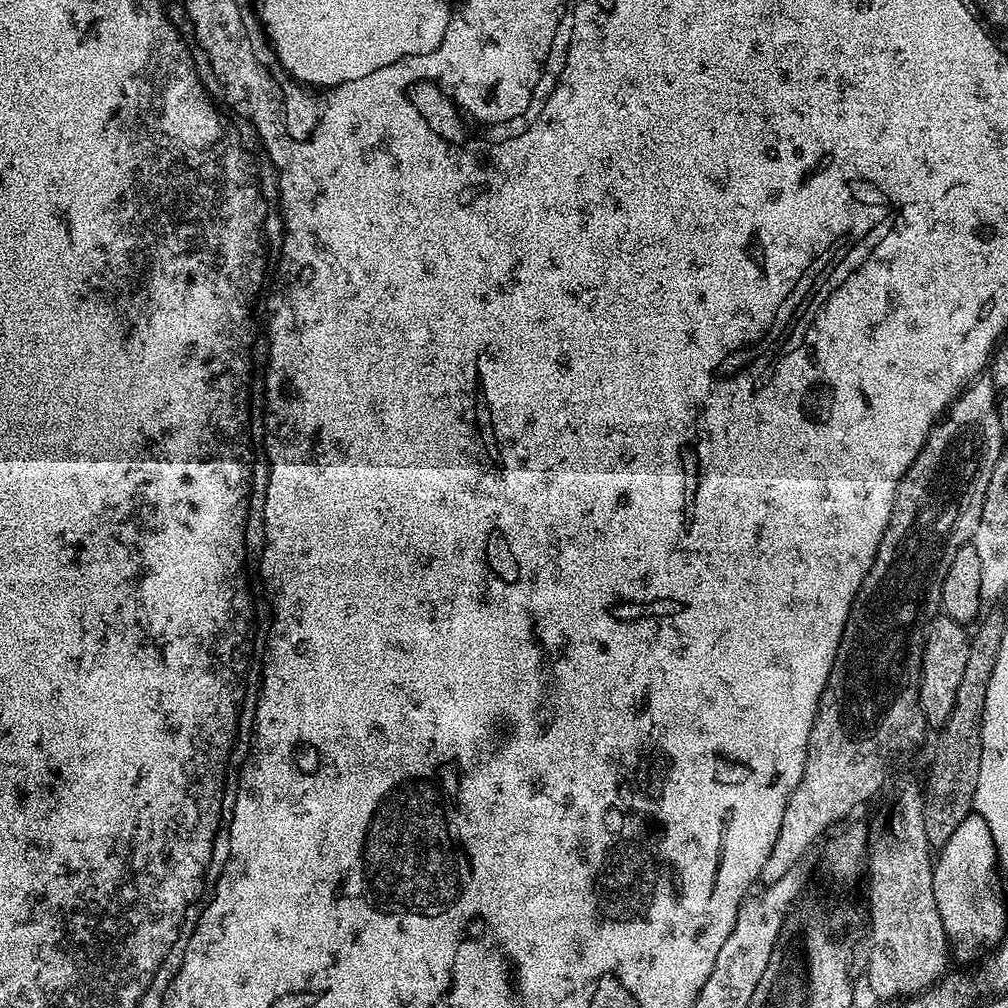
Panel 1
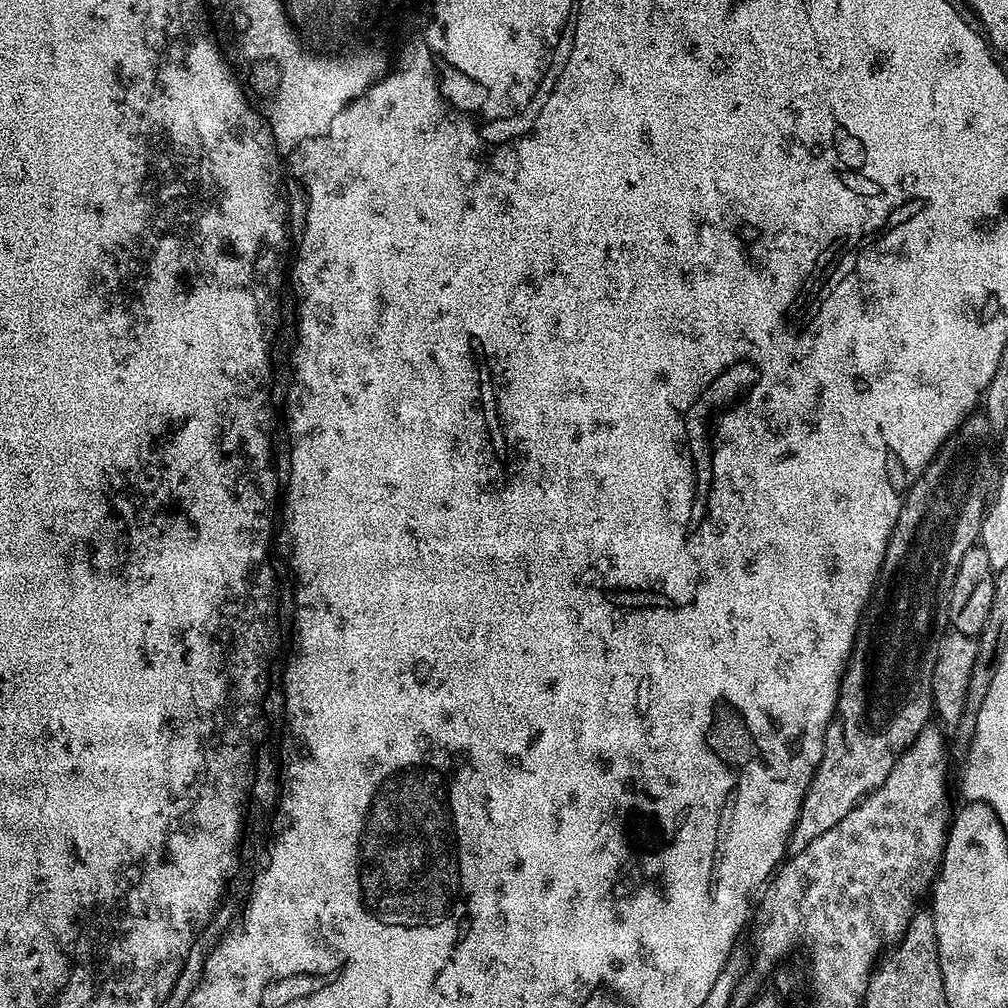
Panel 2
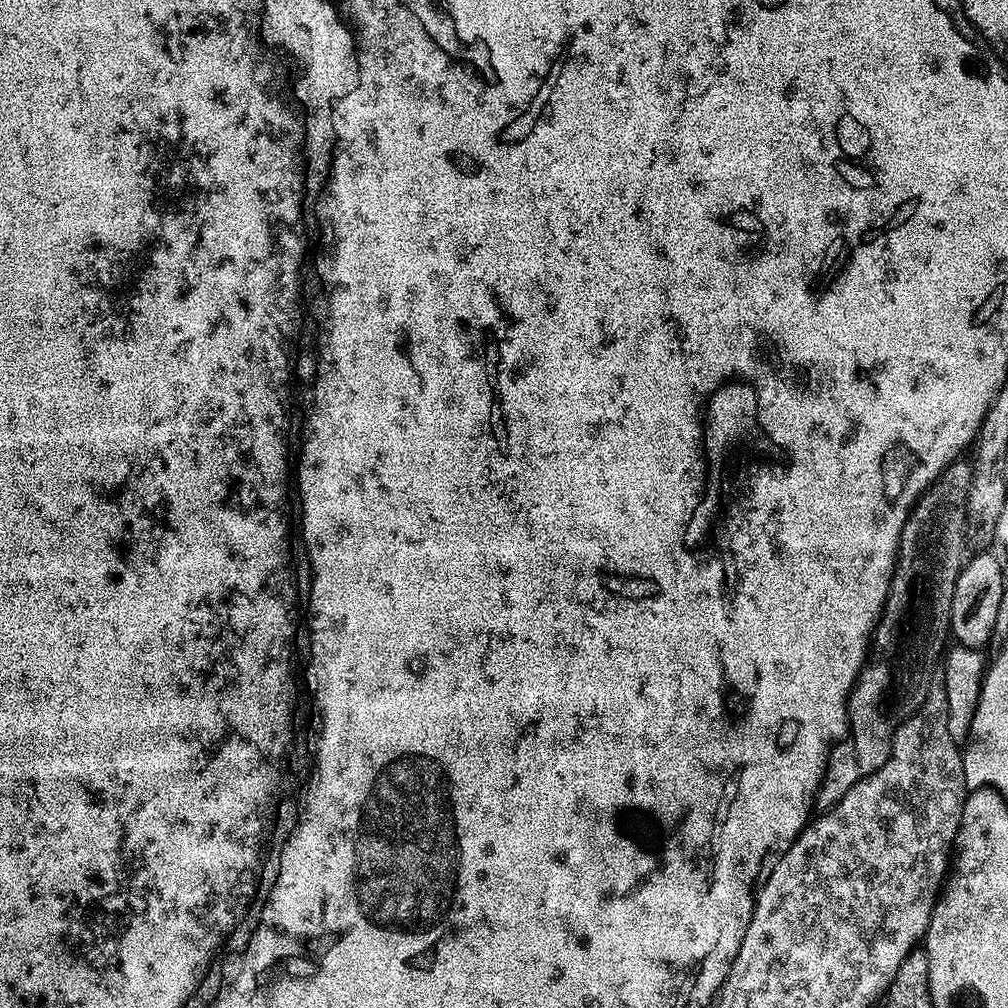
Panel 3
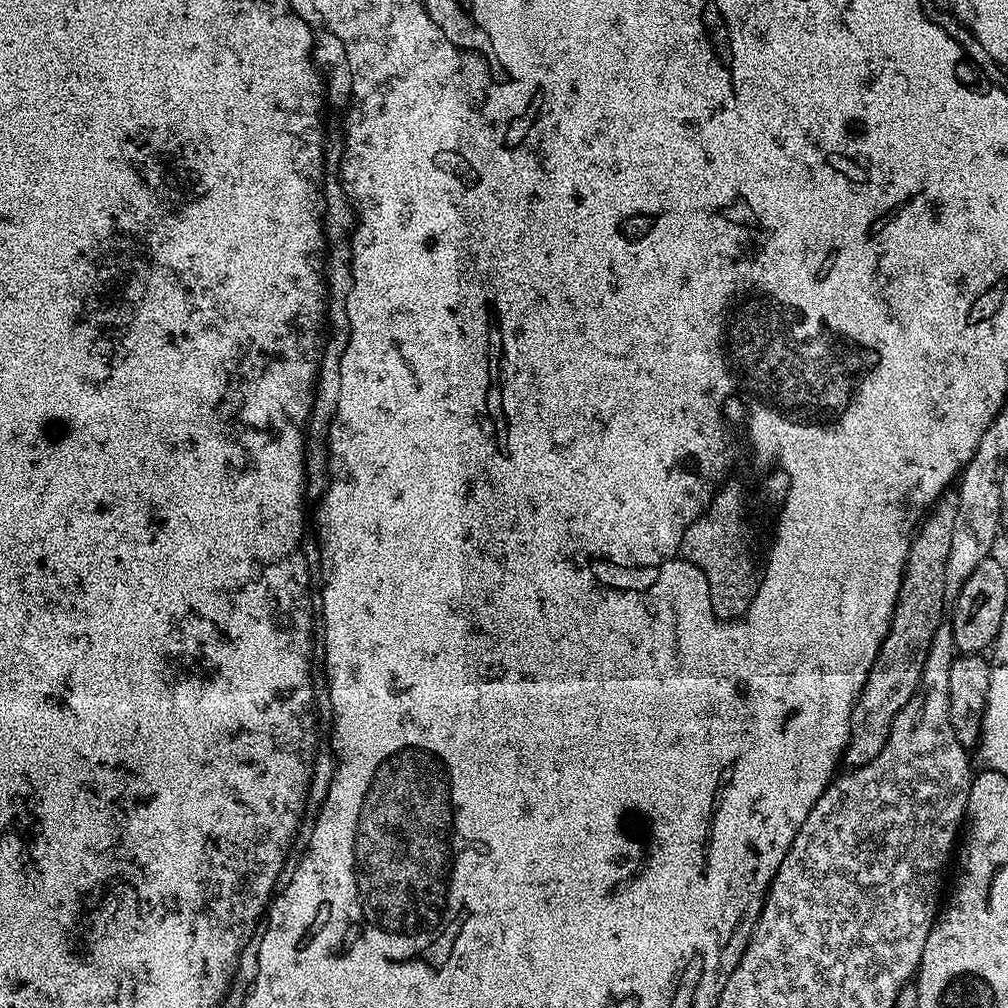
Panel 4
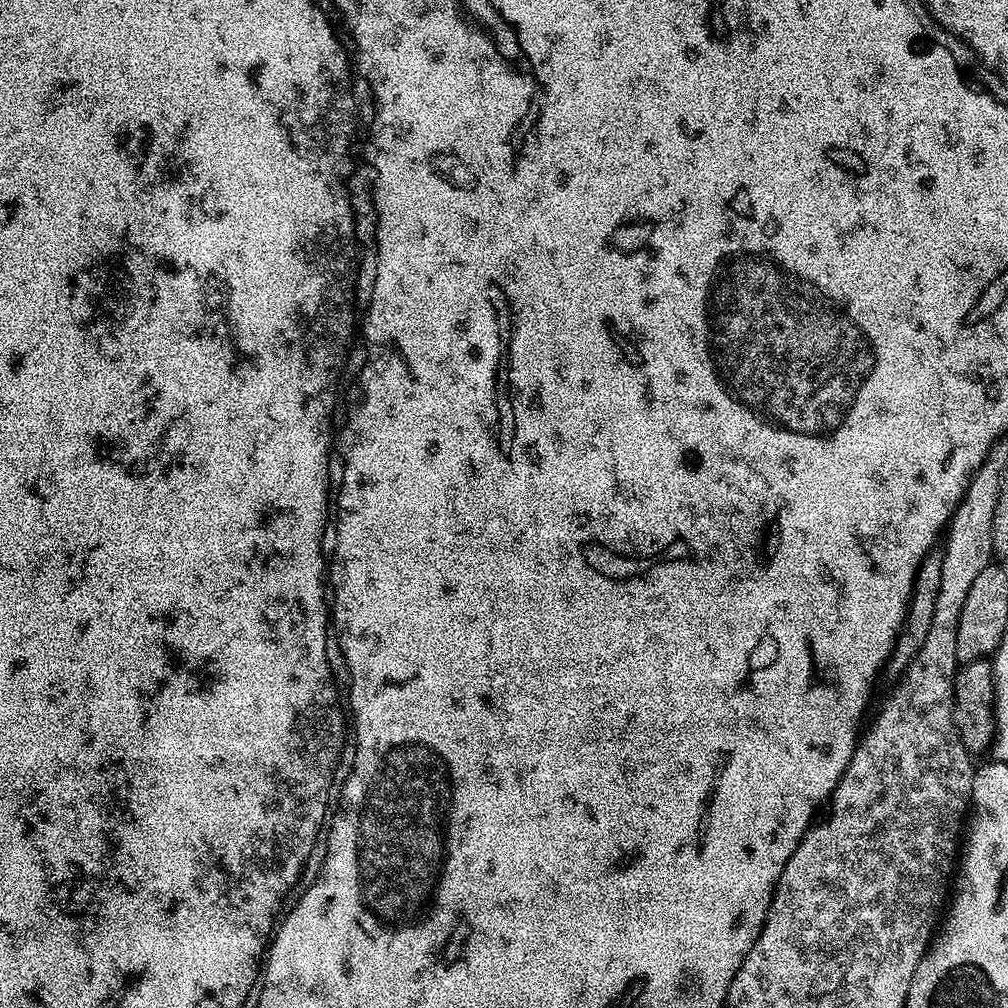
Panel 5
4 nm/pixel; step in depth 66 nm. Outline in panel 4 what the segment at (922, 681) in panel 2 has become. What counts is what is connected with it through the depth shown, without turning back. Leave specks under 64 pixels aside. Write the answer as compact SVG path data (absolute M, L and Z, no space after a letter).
M945 494L925 515L913 535L908 565L904 567L904 578L900 583L900 593L892 615L892 625L874 658L874 666L870 666L870 674L852 711L849 742L844 749L843 759L843 763L852 768L860 768L878 758L882 746L886 746L886 738L898 710L902 710L902 706L910 702L916 687L920 685L934 634L938 634L940 625L946 620L944 600L947 601L949 595L944 571L946 560L950 558L950 544L954 539L954 518L958 518L956 497Z

